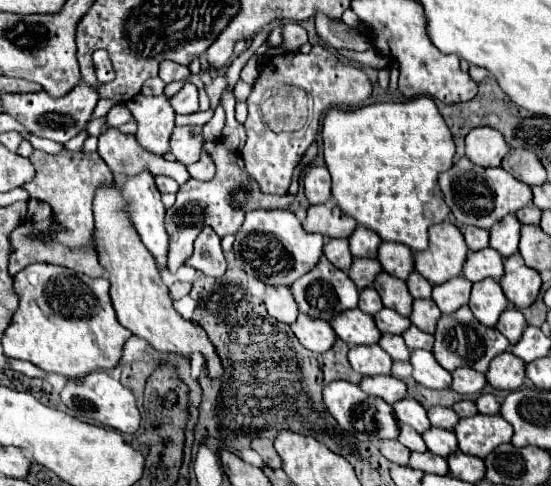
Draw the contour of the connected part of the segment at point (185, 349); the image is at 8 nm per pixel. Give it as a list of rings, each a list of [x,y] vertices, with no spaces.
[[[102,185],[98,189],[94,197],[94,217],[94,241],[98,249],[98,261],[108,271],[110,297],[118,321],[138,337],[146,339],[160,353],[192,357],[198,351],[204,357],[208,377],[222,377],[222,361],[214,349],[214,343],[206,337],[206,331],[196,325],[196,321],[180,317],[180,313],[172,307],[168,287],[162,283],[162,277],[154,265],[154,257],[150,257],[150,251],[142,245],[134,225],[130,223],[124,211],[124,199],[120,197],[120,189],[116,185]]]

